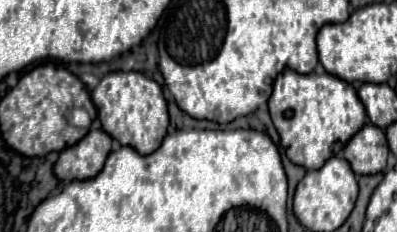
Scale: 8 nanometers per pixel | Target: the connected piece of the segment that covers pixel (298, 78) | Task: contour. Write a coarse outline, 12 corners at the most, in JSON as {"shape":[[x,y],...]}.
{"shape":[[285,69],[269,113],[287,157],[323,167],[365,125],[355,87]]}

